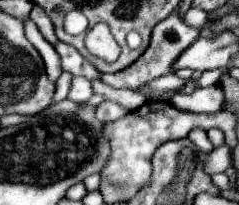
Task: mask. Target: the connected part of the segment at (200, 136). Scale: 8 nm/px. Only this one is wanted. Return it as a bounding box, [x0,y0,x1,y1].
[188,129,214,153]

